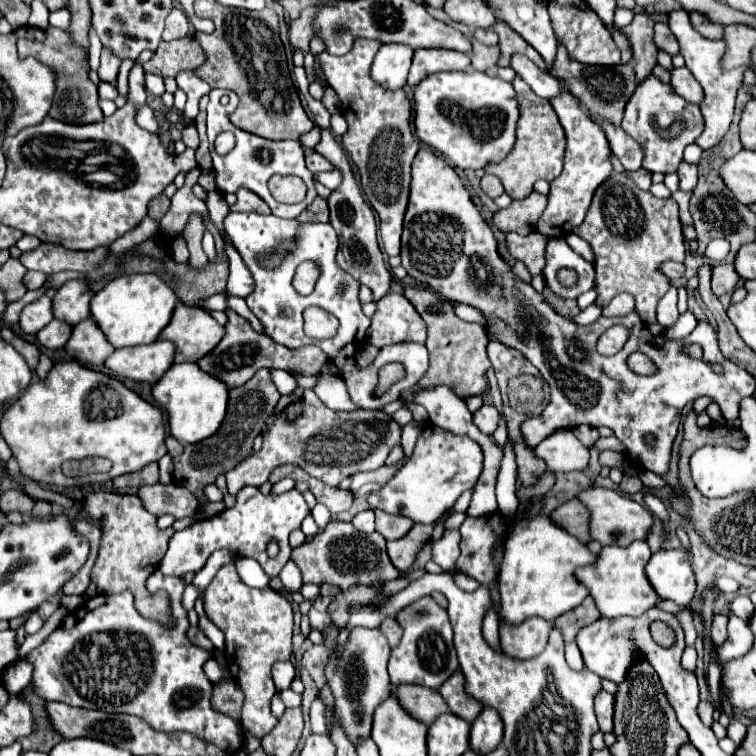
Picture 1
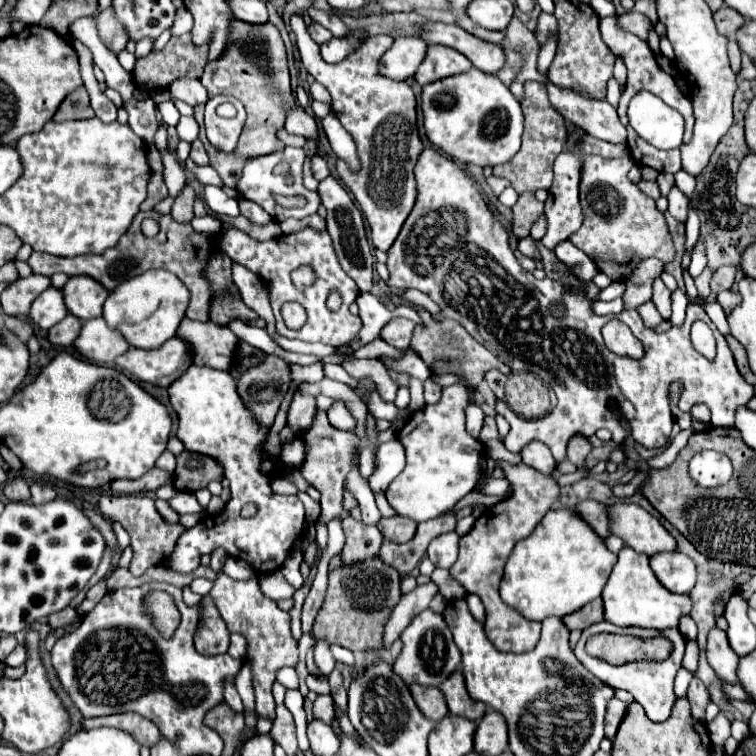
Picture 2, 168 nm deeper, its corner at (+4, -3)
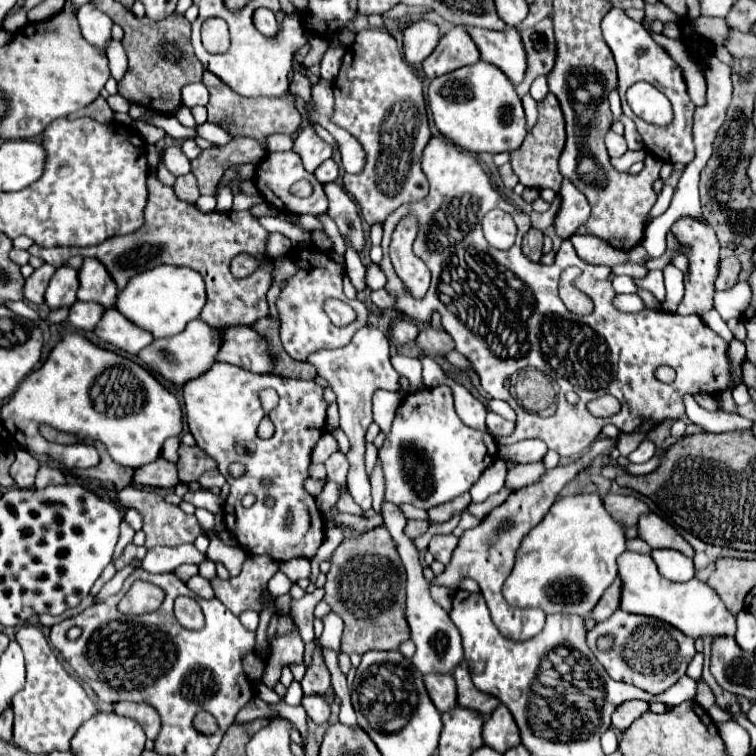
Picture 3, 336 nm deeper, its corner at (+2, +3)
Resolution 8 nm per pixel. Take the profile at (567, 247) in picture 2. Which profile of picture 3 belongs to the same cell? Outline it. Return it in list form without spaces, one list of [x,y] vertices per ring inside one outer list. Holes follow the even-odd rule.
[[[431,138],[423,150],[421,168],[429,180],[427,198],[423,198],[417,204],[401,206],[393,216],[389,216],[389,220],[383,226],[385,228],[383,244],[381,244],[383,260],[379,266],[387,276],[385,288],[397,296],[395,310],[405,312],[415,322],[429,322],[431,314],[439,312],[445,332],[449,332],[451,338],[455,340],[455,348],[463,356],[469,358],[473,370],[481,378],[483,390],[491,398],[499,398],[499,400],[505,400],[507,404],[511,404],[511,408],[517,414],[515,432],[509,438],[497,438],[497,444],[509,446],[509,444],[515,444],[515,442],[525,440],[525,438],[541,438],[541,440],[545,440],[545,444],[551,450],[555,450],[563,458],[567,458],[567,456],[575,456],[575,454],[583,452],[597,438],[597,434],[601,432],[601,428],[605,424],[615,424],[621,432],[635,432],[641,424],[645,424],[649,420],[653,420],[655,424],[661,424],[667,420],[677,420],[685,412],[685,404],[683,404],[685,394],[705,392],[711,396],[719,396],[721,392],[733,388],[731,358],[727,354],[729,342],[723,340],[717,332],[713,332],[707,324],[703,324],[703,320],[697,314],[679,316],[679,314],[667,314],[667,312],[657,312],[657,310],[641,310],[635,314],[625,314],[625,312],[615,310],[611,306],[615,290],[613,290],[611,280],[609,280],[609,268],[583,262],[577,256],[571,240],[563,240],[559,252],[555,256],[555,264],[541,266],[541,264],[529,262],[525,258],[525,254],[521,252],[521,236],[527,232],[527,216],[517,212],[513,204],[503,200],[493,190],[489,176],[483,172],[479,162],[469,152],[457,150],[455,144],[445,140],[445,138]],[[493,208],[509,212],[517,224],[517,242],[509,250],[491,248],[487,244],[483,232],[481,232],[481,218]],[[407,214],[413,214],[419,222],[419,232],[417,232],[417,238],[413,244],[413,252],[433,272],[431,288],[425,294],[425,298],[419,298],[419,300],[415,300],[411,294],[403,294],[405,288],[401,286],[401,278],[397,276],[397,272],[393,270],[393,264],[389,260],[391,232],[397,228],[399,220]],[[569,266],[579,266],[583,270],[583,274],[579,278],[579,288],[587,296],[591,296],[591,300],[595,302],[595,310],[589,316],[571,314],[565,308],[565,304],[561,302],[561,298],[557,296],[559,274]],[[527,366],[549,372],[547,376],[551,376],[555,382],[559,382],[561,392],[559,392],[557,412],[549,418],[541,418],[537,414],[525,412],[519,404],[515,404],[515,400],[511,398],[511,394],[507,394],[507,390],[503,386],[507,376],[511,376],[513,372],[527,368]],[[659,366],[671,366],[677,372],[677,378],[671,384],[657,380],[655,370]],[[569,390],[575,390],[579,394],[579,398],[581,398],[579,404],[569,404],[565,400],[565,394]],[[605,394],[615,396],[621,402],[621,410],[615,416],[597,418],[585,408],[585,402],[599,398],[599,396],[605,396]]]

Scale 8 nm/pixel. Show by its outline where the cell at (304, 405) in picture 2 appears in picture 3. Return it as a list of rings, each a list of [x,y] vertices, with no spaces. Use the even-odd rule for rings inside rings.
[[[217,362],[209,372],[203,372],[183,386],[183,402],[189,432],[197,446],[217,462],[219,472],[231,484],[231,492],[223,506],[223,522],[237,538],[239,546],[247,554],[265,554],[277,562],[295,556],[311,560],[323,542],[323,528],[315,500],[303,488],[303,482],[307,480],[311,448],[325,426],[327,402],[323,398],[323,388],[313,380],[253,374],[233,364]],[[265,388],[273,388],[279,394],[279,404],[269,412],[263,410],[259,400],[259,392]],[[265,416],[275,426],[275,434],[267,440],[257,436],[257,426]],[[233,462],[245,466],[243,476],[233,478],[229,474]],[[265,480],[269,480],[269,484],[265,484]],[[245,494],[257,498],[251,508],[243,508],[241,504]],[[265,496],[275,498],[273,508],[263,504]]]

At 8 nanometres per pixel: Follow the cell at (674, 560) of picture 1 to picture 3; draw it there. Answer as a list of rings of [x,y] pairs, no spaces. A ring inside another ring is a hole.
[[[653,550],[651,552],[661,576],[671,582],[687,582],[695,576],[693,560],[677,550]]]

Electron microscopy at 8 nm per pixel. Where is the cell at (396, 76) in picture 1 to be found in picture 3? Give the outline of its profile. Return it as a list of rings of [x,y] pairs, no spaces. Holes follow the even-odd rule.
[[[419,20],[413,22],[403,32],[403,56],[409,64],[421,64],[437,46],[439,28],[433,22]]]

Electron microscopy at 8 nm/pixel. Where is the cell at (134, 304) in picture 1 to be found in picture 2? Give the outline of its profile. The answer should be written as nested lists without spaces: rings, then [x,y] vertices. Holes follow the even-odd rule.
[[[149,270],[129,278],[109,294],[103,306],[103,318],[111,328],[119,330],[133,348],[159,348],[175,336],[189,298],[187,286],[175,274],[167,270]]]

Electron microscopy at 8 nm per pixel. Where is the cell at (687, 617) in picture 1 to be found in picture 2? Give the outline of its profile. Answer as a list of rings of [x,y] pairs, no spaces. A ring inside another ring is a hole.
[[[687,642],[687,650],[685,650],[685,658],[683,658],[683,668],[695,674],[697,672],[697,662],[699,662],[697,642]]]

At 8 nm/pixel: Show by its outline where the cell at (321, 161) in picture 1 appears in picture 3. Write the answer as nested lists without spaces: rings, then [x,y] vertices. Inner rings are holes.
[[[325,160],[313,174],[315,174],[315,178],[317,178],[321,184],[333,182],[333,180],[337,180],[337,176],[339,176],[339,166],[335,164],[335,160]]]

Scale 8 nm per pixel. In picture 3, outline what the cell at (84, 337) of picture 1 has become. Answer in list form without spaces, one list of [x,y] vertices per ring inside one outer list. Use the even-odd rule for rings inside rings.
[[[115,308],[103,312],[103,316],[93,332],[103,342],[107,342],[127,354],[137,354],[141,348],[145,348],[153,342],[153,336],[149,336],[149,332],[133,326],[133,322],[125,320],[125,316],[121,316]]]

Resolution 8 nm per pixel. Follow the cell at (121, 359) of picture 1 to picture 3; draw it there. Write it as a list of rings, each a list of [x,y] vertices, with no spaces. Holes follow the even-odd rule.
[[[197,318],[197,320],[191,320],[185,326],[185,330],[179,332],[179,334],[175,334],[175,336],[161,338],[161,340],[153,340],[147,348],[143,348],[137,354],[137,358],[153,374],[165,376],[169,382],[183,386],[191,378],[201,376],[201,372],[207,372],[211,368],[211,364],[215,362],[215,354],[217,354],[219,344],[221,344],[221,340],[219,340],[217,328],[211,328],[203,320]]]

